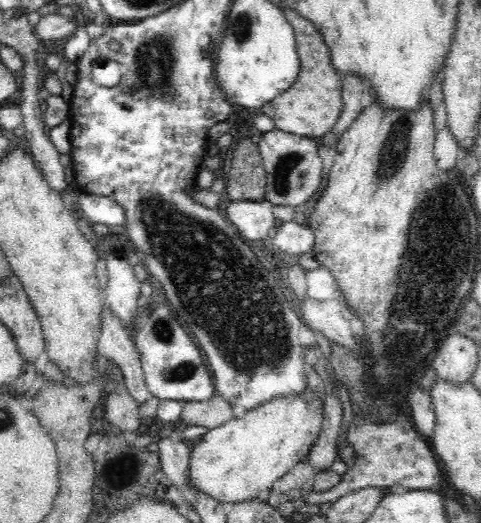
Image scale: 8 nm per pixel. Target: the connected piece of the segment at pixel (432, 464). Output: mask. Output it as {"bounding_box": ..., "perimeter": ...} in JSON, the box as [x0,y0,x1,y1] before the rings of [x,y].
{"bounding_box":[304,415,440,506],"perimeter":[[[360,415],[360,419],[356,419],[350,425],[348,441],[358,455],[356,465],[351,466],[341,475],[340,482],[333,489],[324,493],[313,492],[308,496],[305,495],[304,503],[317,506],[319,503],[334,503],[344,495],[368,487],[384,489],[401,485],[409,490],[432,490],[440,481],[440,469],[430,447],[418,437],[412,423],[408,423],[404,415],[398,415],[392,423],[382,423],[382,425],[366,421]]]}

